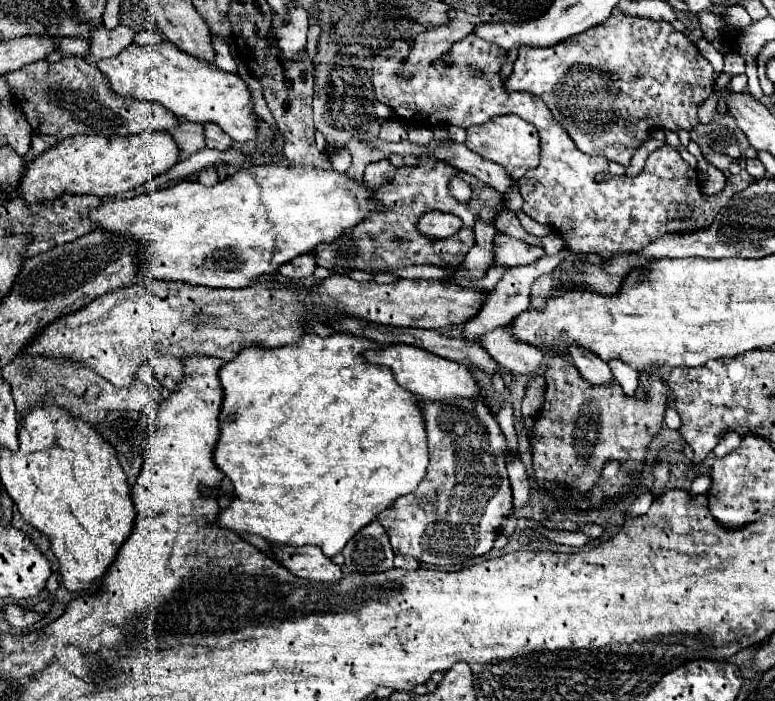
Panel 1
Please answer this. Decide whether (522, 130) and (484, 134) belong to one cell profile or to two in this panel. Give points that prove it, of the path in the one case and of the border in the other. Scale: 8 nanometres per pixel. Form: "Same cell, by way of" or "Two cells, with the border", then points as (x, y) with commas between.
Same cell, by way of (521, 134)

